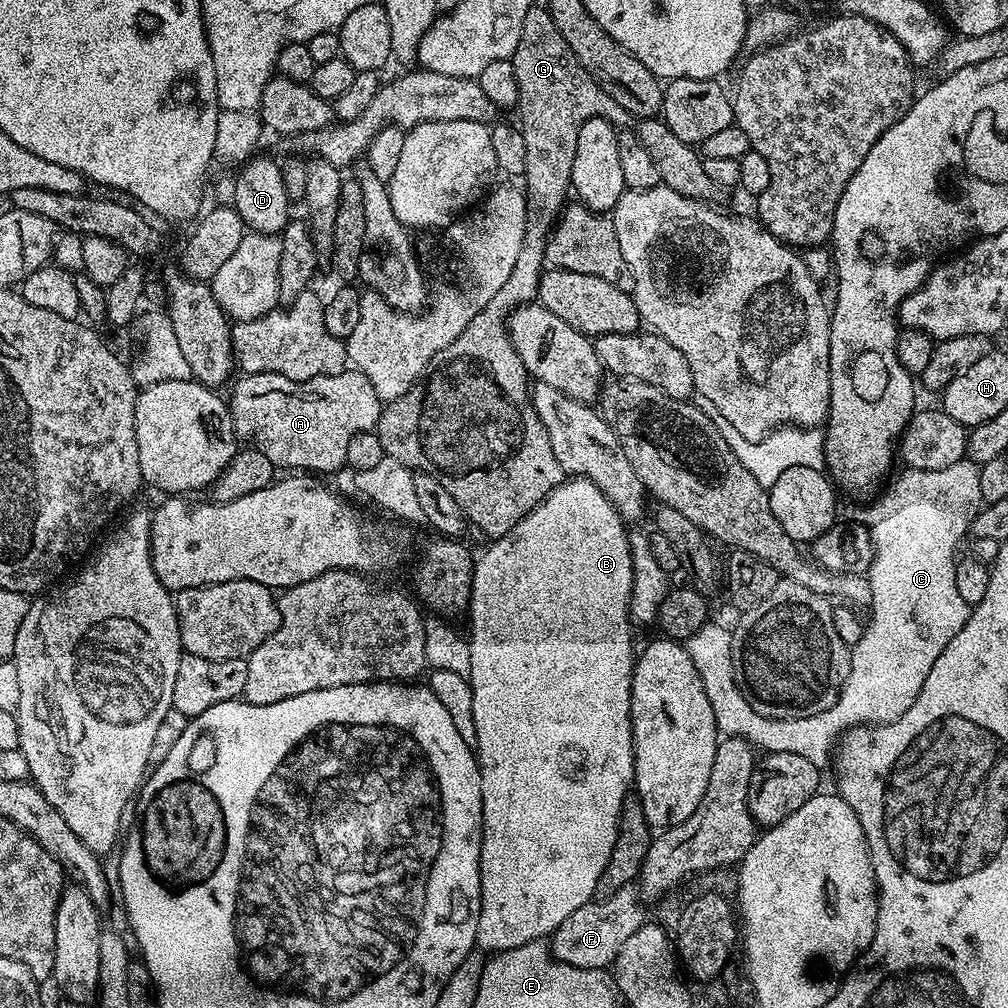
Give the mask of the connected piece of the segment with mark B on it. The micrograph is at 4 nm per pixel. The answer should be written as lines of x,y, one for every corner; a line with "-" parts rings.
568,478
558,485
546,500
530,514
526,514
520,523
515,524
505,536
491,541
492,549
484,556
484,580
492,584
492,592
473,591
468,605
467,615
472,616
472,633
466,636
469,646
470,670
468,672
468,685
472,688
472,701
474,702
474,730
476,742
474,745
475,755
480,765
480,781
482,782
482,806
484,807
484,827
480,841
480,917
478,918
478,934
476,935
476,948
484,951
484,954
505,952
511,948
517,948
523,944
529,944
531,940
544,940
551,937
552,931
570,918
574,910
578,910
583,904
589,903
597,895
600,878
612,857
612,851
616,848
616,837
620,834
620,821
625,800
629,799
630,789
634,784
636,771
634,770
634,750
632,749
632,670
634,667
634,651
632,652
632,630
630,623
629,601
632,598
632,558
629,548
629,533
626,531
625,521
613,508
612,504
598,490
598,486
591,484
583,478

